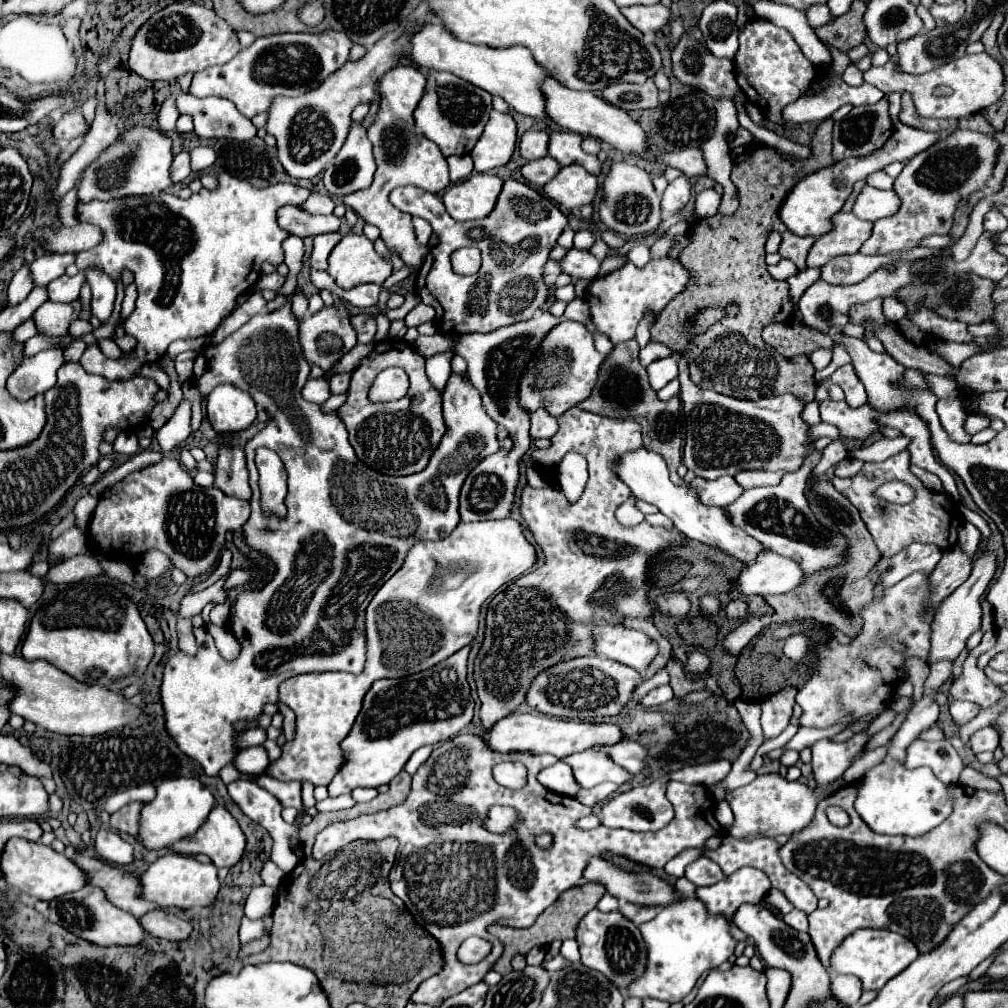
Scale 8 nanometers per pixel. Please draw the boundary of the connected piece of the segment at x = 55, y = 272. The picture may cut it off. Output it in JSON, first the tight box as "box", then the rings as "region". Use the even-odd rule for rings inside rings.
{"box":[30,253,76,285],"region":[[[48,253],[38,257],[32,265],[30,271],[34,275],[36,285],[48,285],[56,277],[64,275],[68,265],[74,265],[76,255],[74,253]]]}

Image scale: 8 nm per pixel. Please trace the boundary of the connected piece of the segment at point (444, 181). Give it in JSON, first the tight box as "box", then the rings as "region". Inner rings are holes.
{"box":[342,65,450,267],"region":[[[412,65],[394,67],[382,75],[380,107],[378,107],[374,123],[368,127],[368,139],[374,145],[374,161],[378,169],[368,189],[348,193],[342,197],[344,205],[352,207],[366,223],[372,223],[380,229],[380,237],[384,239],[390,251],[398,253],[406,265],[414,265],[414,267],[422,265],[428,253],[428,247],[420,247],[416,243],[410,215],[396,209],[388,201],[388,195],[394,187],[400,187],[400,185],[416,185],[434,193],[450,185],[448,165],[446,165],[444,155],[440,153],[440,149],[436,149],[436,145],[432,145],[432,141],[416,133],[416,125],[412,121],[412,113],[416,111],[416,105],[420,103],[420,97],[424,95],[424,85],[426,85],[426,77]]]}

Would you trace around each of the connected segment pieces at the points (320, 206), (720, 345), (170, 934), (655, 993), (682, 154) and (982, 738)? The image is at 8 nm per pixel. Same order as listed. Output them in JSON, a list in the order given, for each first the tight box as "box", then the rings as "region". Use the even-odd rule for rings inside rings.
[{"box":[302,193,336,215],"region":[[[312,193],[304,203],[302,203],[302,209],[308,211],[308,213],[322,213],[322,215],[330,215],[334,211],[336,203],[332,201],[330,195],[326,193]]]},{"box":[650,117,834,403],"region":[[[832,117],[824,119],[818,125],[818,129],[810,141],[810,157],[808,159],[796,159],[796,161],[782,159],[774,147],[762,145],[762,143],[752,145],[748,159],[734,163],[734,167],[732,167],[732,183],[738,189],[740,207],[744,207],[744,211],[736,209],[736,213],[732,213],[732,215],[714,215],[714,217],[706,217],[706,219],[696,219],[696,227],[692,225],[688,229],[690,245],[682,249],[680,263],[684,265],[684,269],[688,269],[688,273],[692,273],[692,285],[688,285],[688,289],[684,289],[684,293],[680,293],[680,297],[674,297],[664,307],[664,311],[658,315],[658,319],[650,328],[650,340],[664,343],[676,353],[690,355],[690,379],[698,387],[712,389],[712,391],[728,395],[728,397],[752,399],[752,401],[756,401],[760,397],[780,395],[780,393],[792,393],[792,395],[800,397],[804,403],[814,401],[816,381],[814,381],[814,367],[812,367],[810,359],[806,355],[798,355],[798,357],[788,359],[762,339],[762,329],[768,323],[788,321],[788,315],[792,315],[796,309],[792,303],[792,297],[790,297],[788,281],[776,281],[766,269],[764,243],[766,243],[770,231],[778,231],[778,233],[786,231],[784,223],[778,219],[778,207],[780,207],[780,201],[784,199],[784,195],[788,193],[788,189],[792,189],[796,185],[796,181],[800,177],[804,177],[806,173],[812,173],[814,169],[828,167],[834,163],[834,159],[832,159],[832,127],[834,127]],[[722,297],[736,297],[736,301],[740,305],[740,315],[736,319],[724,317],[718,323],[714,323],[704,335],[690,337],[690,331],[688,331],[690,319],[698,311],[712,307],[712,305],[722,307]]]},{"box":[138,911,192,941],"region":[[[150,911],[148,915],[144,915],[138,921],[148,935],[162,937],[168,941],[184,941],[184,939],[188,939],[188,935],[192,931],[192,925],[188,921],[180,919],[178,915],[164,913],[164,911]]]},{"box":[628,877,736,1003],"region":[[[686,877],[676,881],[676,899],[664,905],[652,921],[642,923],[640,933],[648,947],[648,965],[644,975],[628,985],[628,997],[652,997],[676,1003],[692,991],[704,971],[722,965],[736,949],[736,939],[728,933],[726,917],[708,913],[706,905],[696,897],[696,887]]]},{"box":[656,147,706,177],"region":[[[686,147],[682,151],[664,151],[656,155],[656,161],[664,163],[666,167],[676,167],[690,177],[706,175],[706,163],[702,159],[702,151],[694,147]]]},{"box":[970,727,998,753],"region":[[[984,727],[980,731],[976,731],[972,737],[970,737],[970,749],[974,753],[980,753],[980,751],[994,751],[998,747],[998,733],[992,729],[992,727]]]}]

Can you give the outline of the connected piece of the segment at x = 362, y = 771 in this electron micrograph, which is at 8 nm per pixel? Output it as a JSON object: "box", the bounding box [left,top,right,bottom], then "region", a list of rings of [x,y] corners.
{"box":[328,647,474,797],"region":[[[464,647],[428,671],[402,679],[380,679],[370,687],[360,715],[348,737],[340,743],[346,763],[328,785],[330,797],[352,793],[358,787],[380,787],[390,783],[416,749],[446,741],[472,721],[474,701],[466,681],[468,651],[470,647]]]}

